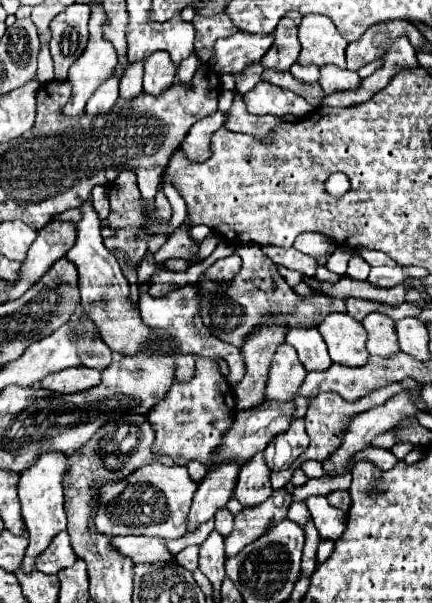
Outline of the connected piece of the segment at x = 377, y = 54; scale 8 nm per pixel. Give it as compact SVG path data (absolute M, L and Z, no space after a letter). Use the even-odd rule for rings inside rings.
M398 19L372 25L358 41L348 43L346 47L348 69L358 71L360 67L372 63L374 59L380 59L396 37L402 37L408 33L406 29L414 29L414 25L410 25L408 21L398 21Z

